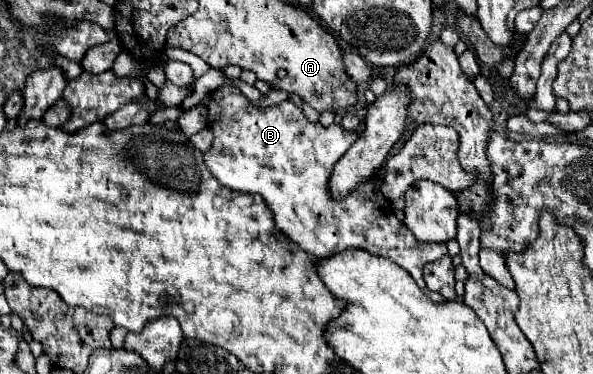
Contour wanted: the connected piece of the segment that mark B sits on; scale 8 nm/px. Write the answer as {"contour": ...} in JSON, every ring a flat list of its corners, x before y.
{"contour":[[231,85,219,87,211,95,207,95,203,103,209,109,209,127,215,135,211,151,205,153,205,163,209,171,219,179,219,183,223,183,229,189,237,189,243,193,259,193,267,203,267,207,271,209,273,223,279,233,289,237,295,245,299,245,303,251,307,251,317,259,329,257,335,251,343,251,347,247,361,247,373,255,387,257,393,263,401,265,417,281,421,291,427,289,421,275,423,265,441,259,447,253,447,245,419,243,415,235,411,235,411,231,407,231,407,227,397,221,397,217,389,209,391,203,381,193,383,175,387,173,385,167,379,169,379,175,375,175,375,179,367,179,367,183,361,183,355,191,351,191,347,199,333,199,333,195,329,193,333,167,355,143,355,139,359,137,357,133,347,131,337,123,323,127,321,123,307,121,301,107,297,107,291,99,279,103,279,107,267,107,267,111,263,111,261,107,247,101,247,97,237,87]]}

